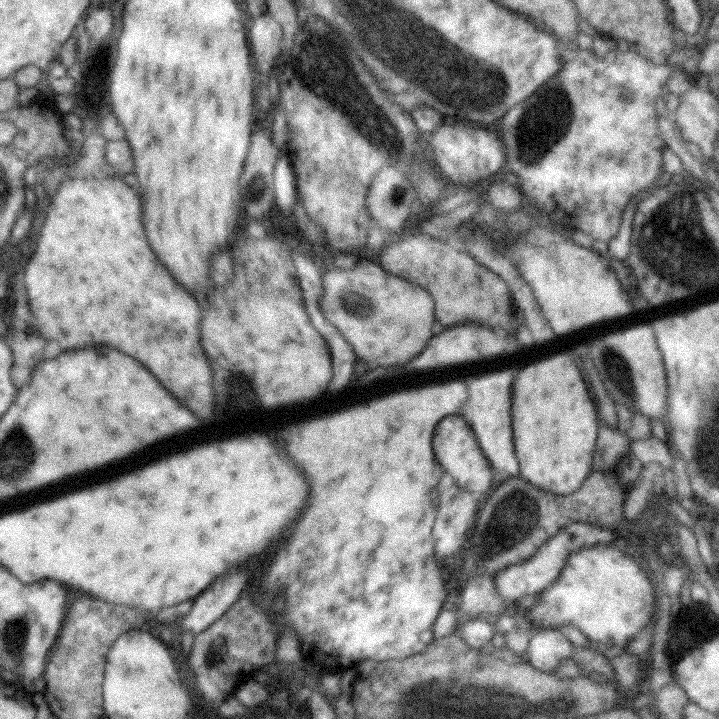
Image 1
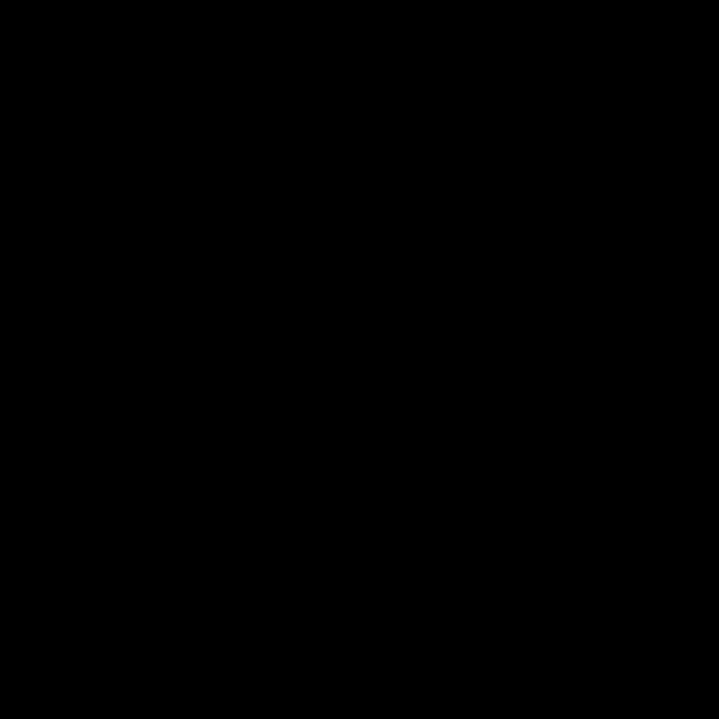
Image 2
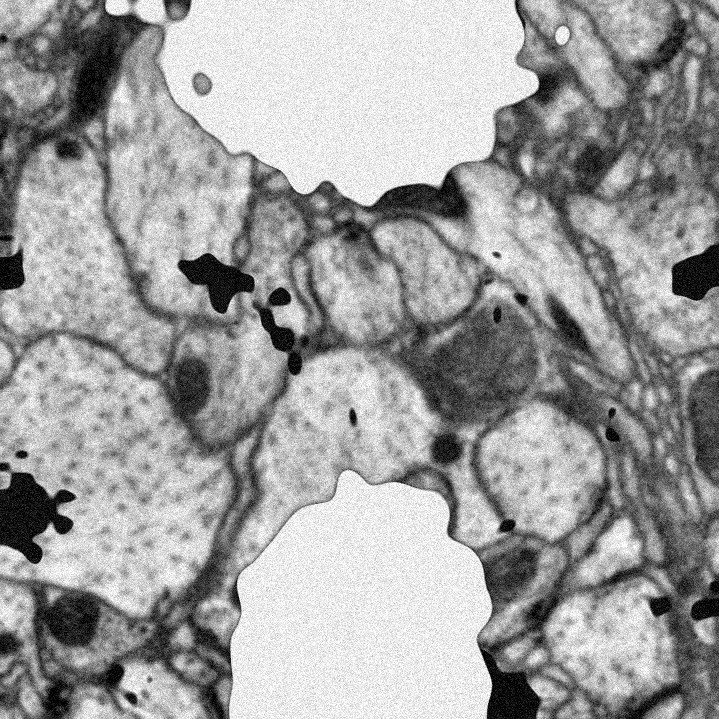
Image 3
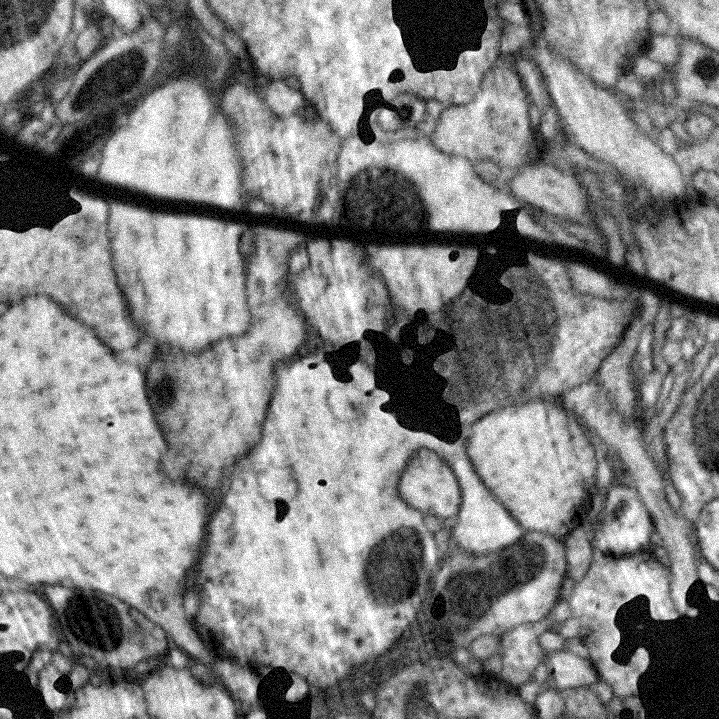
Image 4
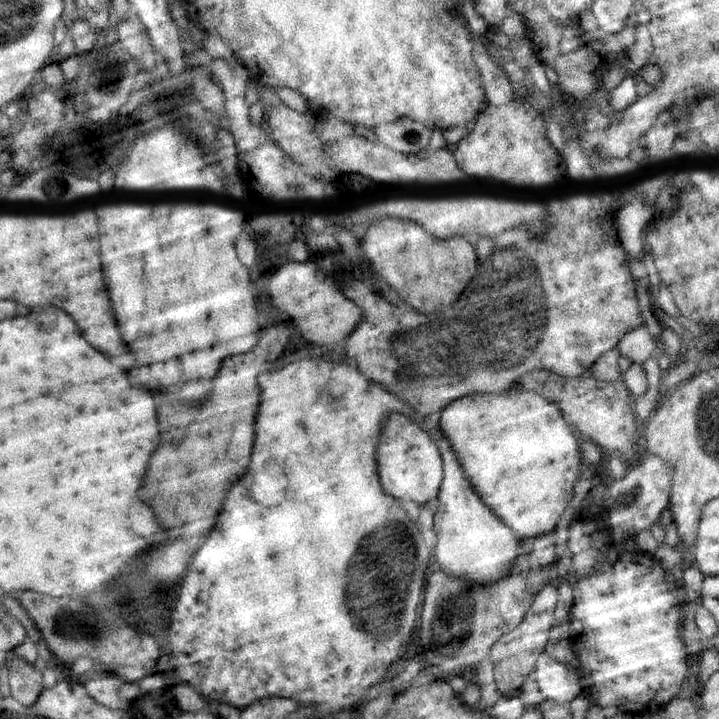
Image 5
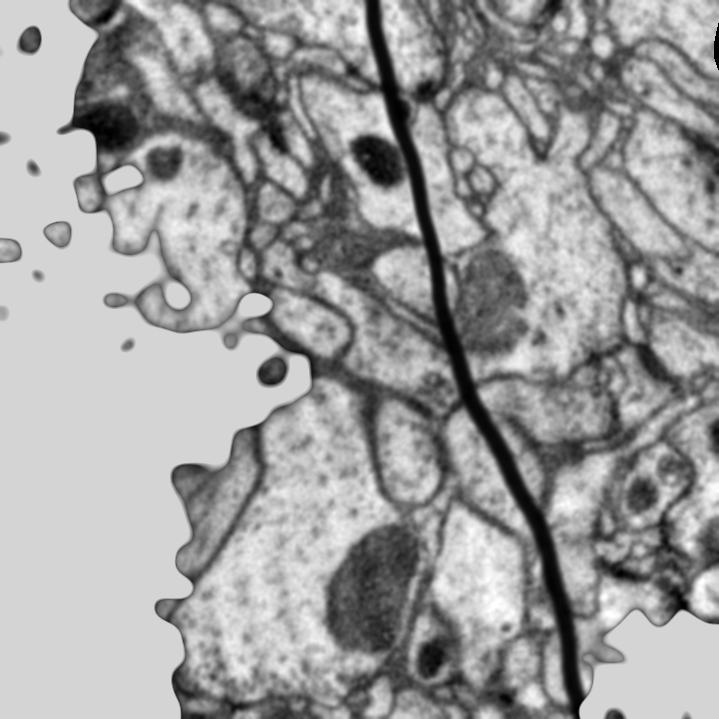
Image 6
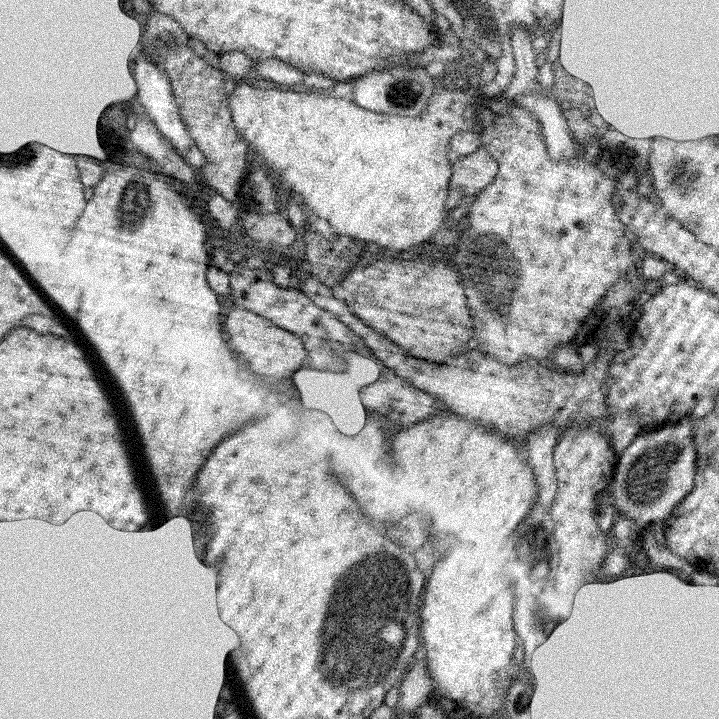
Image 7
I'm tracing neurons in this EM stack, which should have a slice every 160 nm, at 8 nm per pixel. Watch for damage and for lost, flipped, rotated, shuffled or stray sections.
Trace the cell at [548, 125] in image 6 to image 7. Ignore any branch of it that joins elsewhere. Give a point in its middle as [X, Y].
[527, 63]

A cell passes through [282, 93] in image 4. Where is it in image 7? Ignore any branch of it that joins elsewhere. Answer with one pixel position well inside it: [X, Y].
[383, 179]

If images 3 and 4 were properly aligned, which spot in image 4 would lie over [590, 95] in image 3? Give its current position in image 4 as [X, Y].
[579, 104]

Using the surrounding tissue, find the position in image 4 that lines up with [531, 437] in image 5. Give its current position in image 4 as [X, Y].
[535, 454]

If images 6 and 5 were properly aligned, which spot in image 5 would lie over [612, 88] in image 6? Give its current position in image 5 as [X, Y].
[652, 119]

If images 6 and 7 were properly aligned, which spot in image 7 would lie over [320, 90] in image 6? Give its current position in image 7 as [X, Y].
[265, 104]

